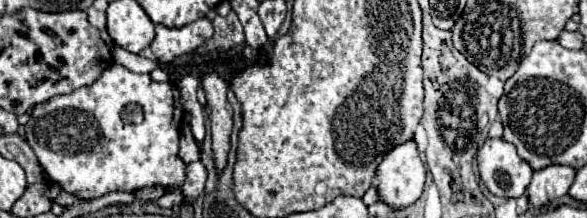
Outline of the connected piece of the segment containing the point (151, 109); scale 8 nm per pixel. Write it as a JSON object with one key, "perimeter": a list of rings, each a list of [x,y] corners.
{"perimeter":[[[113,64],[109,66],[101,78],[97,82],[93,82],[91,86],[83,86],[79,90],[75,90],[73,94],[65,94],[65,96],[55,96],[43,104],[37,104],[31,112],[31,118],[27,124],[25,124],[25,130],[27,130],[27,144],[33,148],[33,152],[37,154],[39,158],[39,164],[43,166],[43,170],[49,174],[49,178],[53,178],[53,182],[57,182],[65,192],[69,194],[77,194],[79,198],[83,200],[89,200],[89,198],[99,198],[107,192],[133,192],[133,190],[139,190],[139,188],[145,188],[145,186],[153,186],[153,184],[161,184],[165,188],[169,186],[177,186],[177,184],[183,184],[185,180],[185,162],[179,158],[179,126],[181,126],[181,120],[183,120],[183,104],[181,104],[181,98],[179,98],[179,90],[165,82],[153,82],[149,74],[135,74],[131,70],[127,70],[125,66],[121,64]]]}

